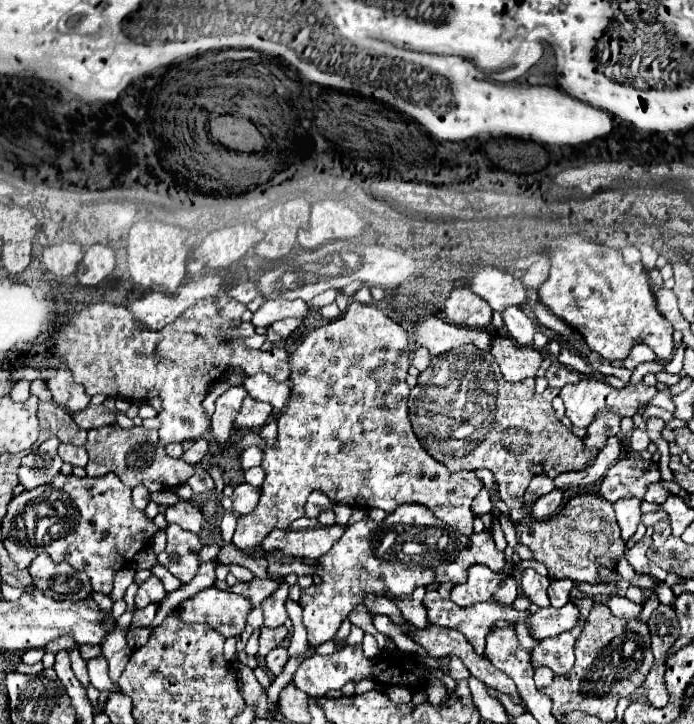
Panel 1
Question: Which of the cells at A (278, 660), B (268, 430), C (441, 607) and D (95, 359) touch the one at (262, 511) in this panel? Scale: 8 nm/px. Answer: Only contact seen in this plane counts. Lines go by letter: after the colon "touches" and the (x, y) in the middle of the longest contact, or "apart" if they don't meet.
A: apart
B: touches (276, 436)
C: apart
D: touches (289, 367)

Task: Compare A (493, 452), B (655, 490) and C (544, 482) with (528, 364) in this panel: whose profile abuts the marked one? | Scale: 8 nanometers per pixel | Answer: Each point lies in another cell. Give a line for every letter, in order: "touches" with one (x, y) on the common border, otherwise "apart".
A: touches (502, 374)
B: apart
C: apart

